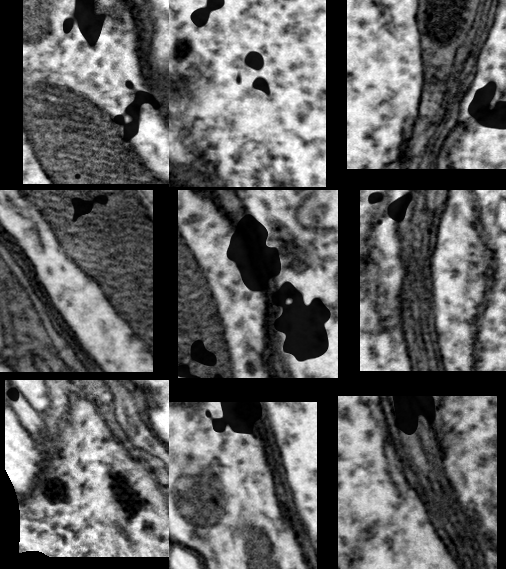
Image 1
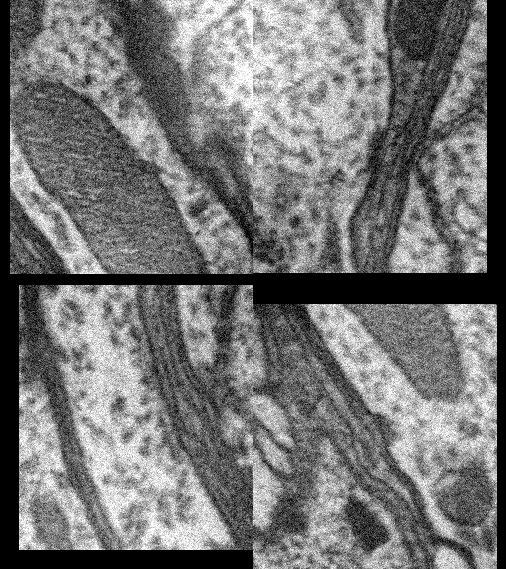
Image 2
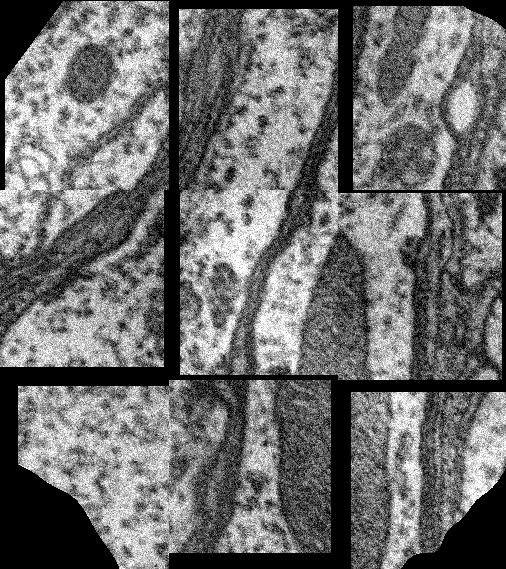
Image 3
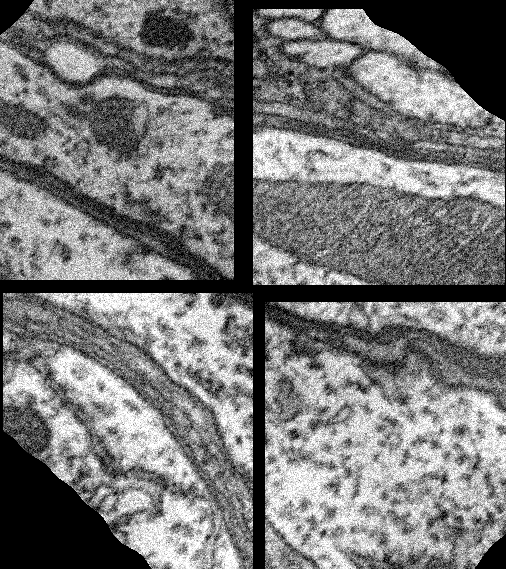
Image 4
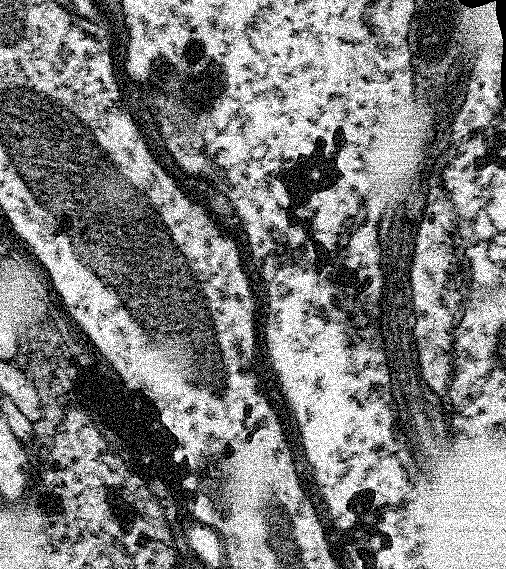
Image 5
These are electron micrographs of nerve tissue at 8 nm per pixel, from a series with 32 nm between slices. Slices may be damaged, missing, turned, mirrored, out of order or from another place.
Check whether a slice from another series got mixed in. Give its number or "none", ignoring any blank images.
none

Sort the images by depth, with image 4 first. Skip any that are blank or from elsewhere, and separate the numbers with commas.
4, 2, 3, 1, 5

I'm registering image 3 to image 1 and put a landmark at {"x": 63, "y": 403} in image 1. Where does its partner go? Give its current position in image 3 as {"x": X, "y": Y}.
{"x": 483, "y": 299}

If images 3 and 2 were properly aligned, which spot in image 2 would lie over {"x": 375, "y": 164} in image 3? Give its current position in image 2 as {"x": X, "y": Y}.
{"x": 486, "y": 468}

